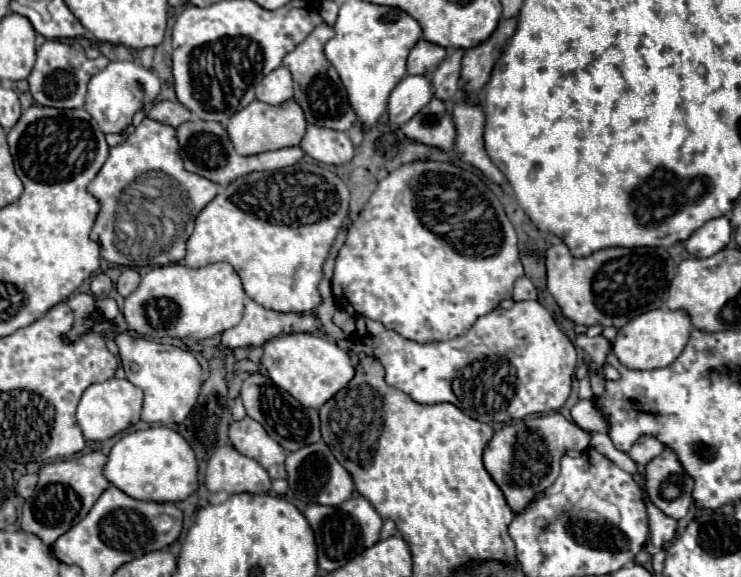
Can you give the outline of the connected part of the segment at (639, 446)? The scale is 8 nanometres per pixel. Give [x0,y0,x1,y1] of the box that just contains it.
[629,435,665,465]

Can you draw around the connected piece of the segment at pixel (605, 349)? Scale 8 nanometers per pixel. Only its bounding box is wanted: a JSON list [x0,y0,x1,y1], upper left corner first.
[575,333,611,377]

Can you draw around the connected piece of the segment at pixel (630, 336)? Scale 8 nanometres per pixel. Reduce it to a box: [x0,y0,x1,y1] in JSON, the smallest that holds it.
[613,309,691,369]

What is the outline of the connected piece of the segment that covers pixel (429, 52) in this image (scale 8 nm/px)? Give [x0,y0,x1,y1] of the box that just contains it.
[407,39,447,77]

